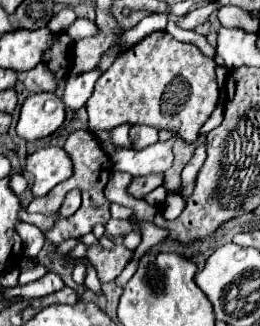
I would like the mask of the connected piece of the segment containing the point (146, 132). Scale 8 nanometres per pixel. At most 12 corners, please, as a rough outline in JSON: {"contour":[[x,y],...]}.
{"contour":[[132,126],[132,148],[158,142],[158,130],[150,126]]}

